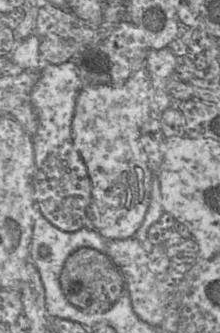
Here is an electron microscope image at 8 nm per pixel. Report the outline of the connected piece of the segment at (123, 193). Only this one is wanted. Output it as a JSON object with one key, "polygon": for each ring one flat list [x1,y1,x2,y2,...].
{"polygon":[[146,67,136,71,120,86,86,84,77,96,71,140,80,153,91,179,91,202,87,215,93,218,95,229,106,240,134,237,147,213,153,173,145,162,145,154,139,141,139,131,150,118,151,79]]}

